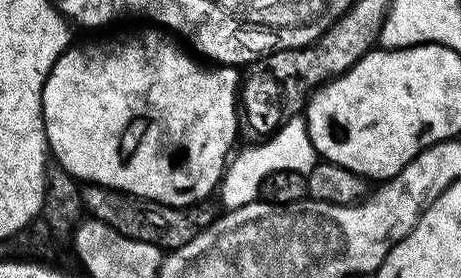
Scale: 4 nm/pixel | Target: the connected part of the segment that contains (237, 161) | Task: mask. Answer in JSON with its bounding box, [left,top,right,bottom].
[219,114,319,210]

